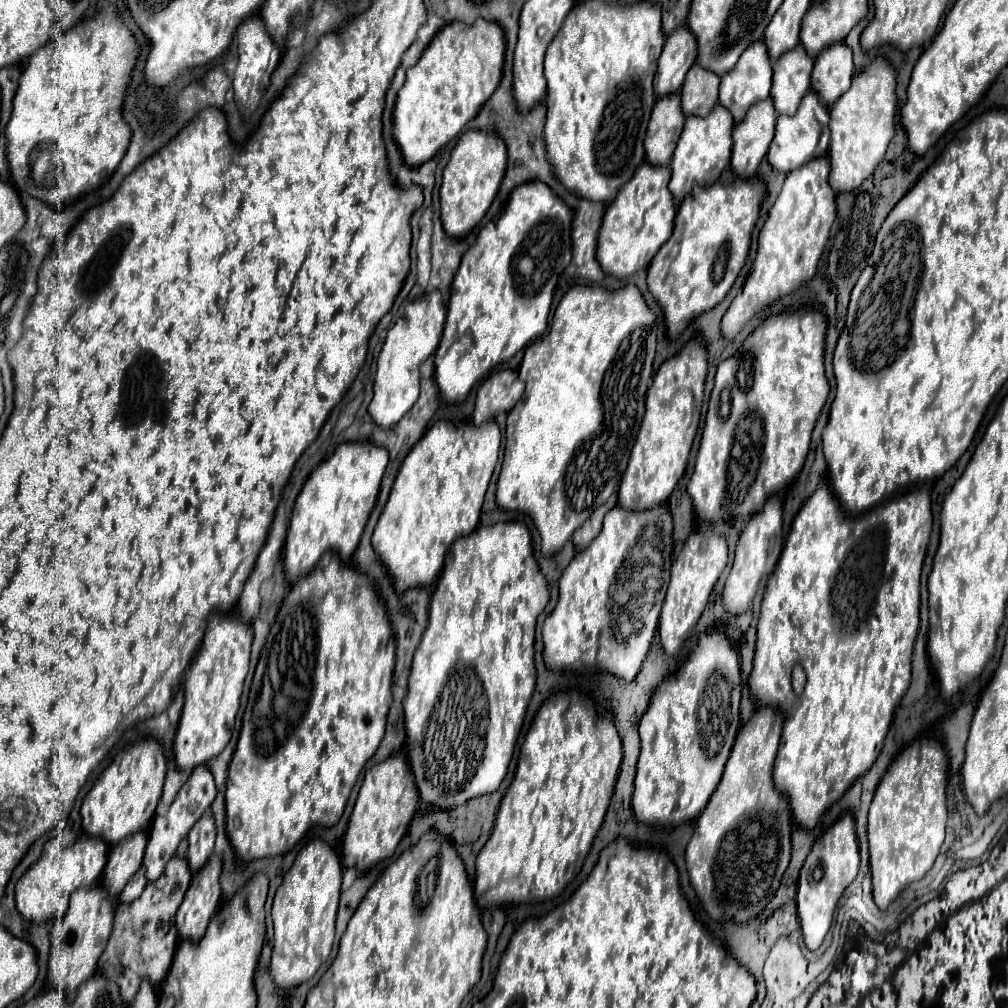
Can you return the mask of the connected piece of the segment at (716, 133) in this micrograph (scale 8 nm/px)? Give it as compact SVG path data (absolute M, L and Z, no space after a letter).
M716 104L716 108L712 108L712 112L706 118L686 116L684 132L678 140L678 146L674 150L672 164L670 164L672 180L668 188L676 198L676 202L680 202L690 194L692 184L710 186L722 174L722 170L728 168L730 156L732 156L732 130L734 130L734 118L720 104Z

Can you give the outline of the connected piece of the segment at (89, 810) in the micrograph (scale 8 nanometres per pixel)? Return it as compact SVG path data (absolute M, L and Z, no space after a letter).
M152 738L135 741L114 756L110 766L98 776L80 808L82 828L108 844L146 830L156 812L166 778L166 758L162 746Z

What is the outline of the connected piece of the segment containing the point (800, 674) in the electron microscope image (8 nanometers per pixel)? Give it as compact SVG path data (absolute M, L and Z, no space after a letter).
M801 665L794 666L792 671L792 687L796 695L801 695L806 683L806 674Z

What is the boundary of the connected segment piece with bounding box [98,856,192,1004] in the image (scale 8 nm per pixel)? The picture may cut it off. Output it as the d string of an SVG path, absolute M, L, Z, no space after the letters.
M172 856L164 872L160 874L160 878L148 882L138 900L134 900L132 904L124 904L124 902L118 904L114 932L108 940L106 950L98 960L98 968L108 980L118 984L120 996L126 1004L134 1000L142 978L148 978L154 986L162 984L178 946L178 932L176 932L174 918L184 900L184 892L188 890L190 880L192 880L192 872L188 868L186 858Z

